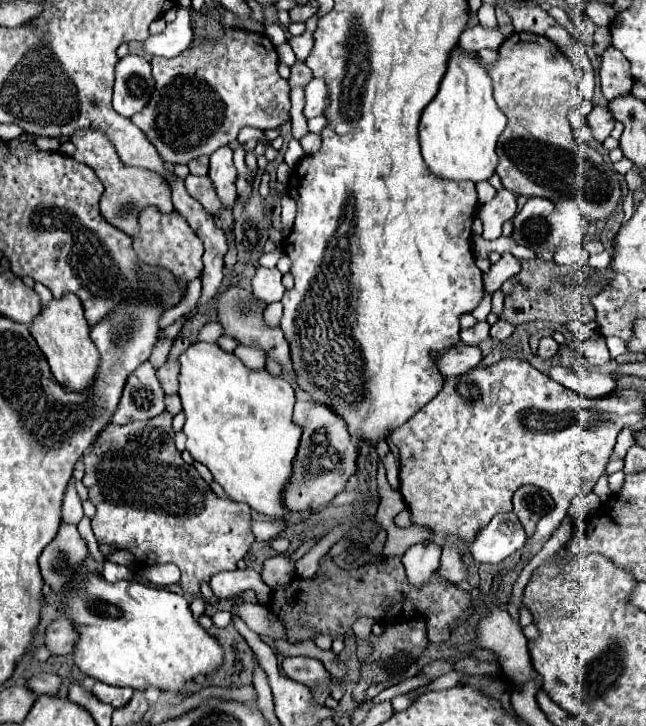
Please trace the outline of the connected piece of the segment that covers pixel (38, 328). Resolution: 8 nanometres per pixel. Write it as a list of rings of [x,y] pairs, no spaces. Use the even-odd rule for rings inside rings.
[[[65,294],[63,298],[53,298],[47,306],[41,308],[39,316],[33,318],[31,334],[45,354],[51,374],[55,380],[71,390],[85,390],[93,384],[93,378],[99,368],[99,352],[89,338],[89,324],[83,316],[83,306],[75,294]]]

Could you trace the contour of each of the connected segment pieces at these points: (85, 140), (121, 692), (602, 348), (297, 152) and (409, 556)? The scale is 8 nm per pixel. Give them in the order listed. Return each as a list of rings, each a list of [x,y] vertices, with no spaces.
[[[85,128],[85,130],[75,132],[71,136],[71,142],[77,146],[77,152],[73,154],[73,158],[79,160],[79,162],[87,162],[105,186],[105,194],[101,196],[101,214],[109,224],[113,224],[115,228],[119,228],[119,230],[123,230],[125,234],[131,236],[139,230],[137,216],[143,208],[157,206],[161,212],[167,212],[167,214],[173,212],[171,188],[167,186],[167,182],[161,176],[157,176],[153,170],[125,166],[119,160],[113,144],[103,136],[103,132]]]
[[[95,682],[91,692],[93,692],[95,698],[99,698],[105,704],[111,704],[113,708],[125,706],[133,696],[131,688],[117,688],[117,686],[109,686],[109,684],[103,684],[103,682]]]
[[[603,336],[589,338],[589,340],[581,342],[579,350],[581,350],[581,356],[583,356],[589,364],[595,364],[595,366],[599,366],[599,364],[607,364],[607,362],[611,360]]]
[[[293,138],[291,142],[289,142],[289,148],[287,148],[287,152],[285,152],[285,162],[289,164],[289,166],[295,166],[295,164],[299,164],[299,160],[305,156],[305,152],[303,152],[303,148],[301,148],[301,144]]]
[[[419,542],[411,546],[401,558],[409,584],[421,588],[439,568],[439,558],[441,558],[441,548],[431,542]]]

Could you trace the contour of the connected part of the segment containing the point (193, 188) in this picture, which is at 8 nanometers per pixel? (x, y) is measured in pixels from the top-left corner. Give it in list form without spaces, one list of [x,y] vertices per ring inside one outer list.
[[[189,174],[189,176],[185,178],[185,186],[187,186],[187,192],[189,192],[197,202],[201,202],[201,206],[203,206],[209,214],[213,214],[213,212],[217,212],[217,210],[223,208],[221,200],[217,198],[217,194],[215,194],[215,190],[213,190],[213,186],[211,186],[211,180],[209,180],[207,176],[193,176],[193,174]]]

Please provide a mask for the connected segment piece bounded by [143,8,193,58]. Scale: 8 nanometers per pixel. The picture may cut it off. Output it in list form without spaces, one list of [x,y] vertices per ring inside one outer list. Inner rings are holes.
[[[179,8],[177,18],[171,24],[167,24],[167,28],[161,34],[149,36],[143,42],[143,48],[153,56],[175,58],[181,52],[185,52],[191,46],[191,42],[193,42],[193,28],[189,8]]]

